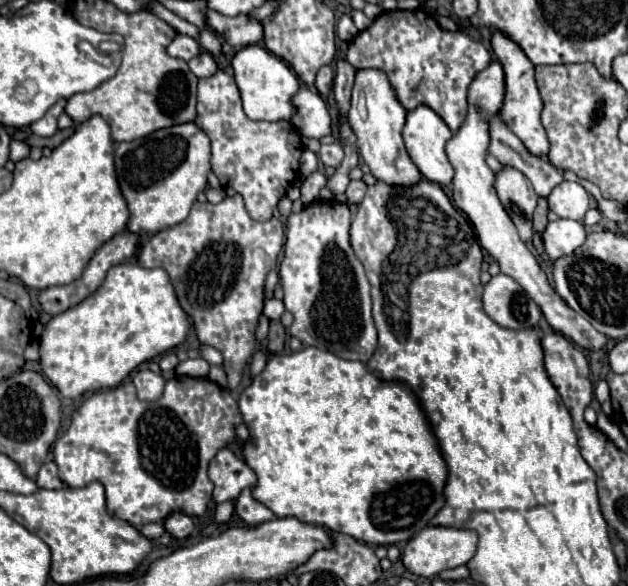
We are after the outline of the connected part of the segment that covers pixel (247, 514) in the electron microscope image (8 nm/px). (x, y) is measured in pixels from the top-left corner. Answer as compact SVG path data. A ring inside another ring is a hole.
M245 489L239 495L239 499L235 503L235 511L251 527L257 525L257 523L265 523L265 521L273 521L275 519L275 513L271 509L267 509L263 503L253 499L251 489Z

